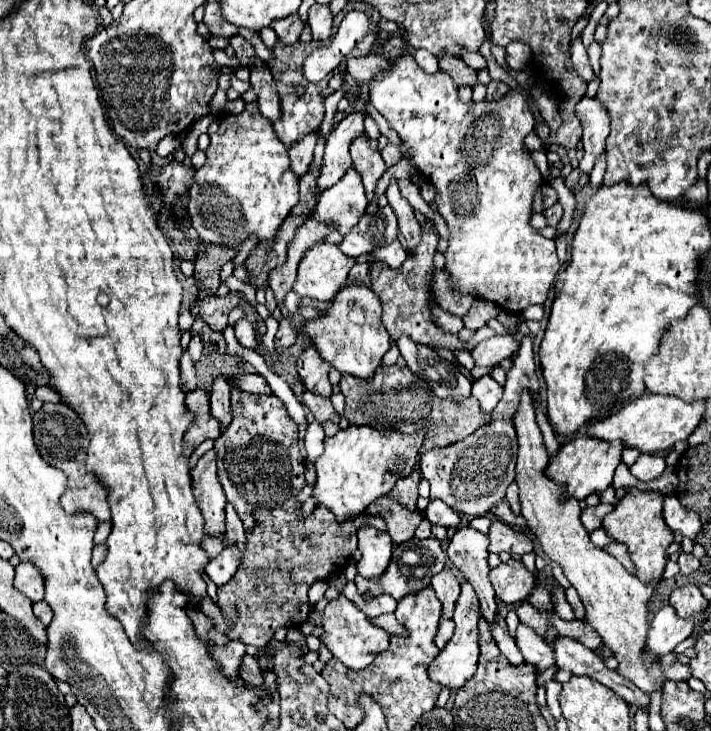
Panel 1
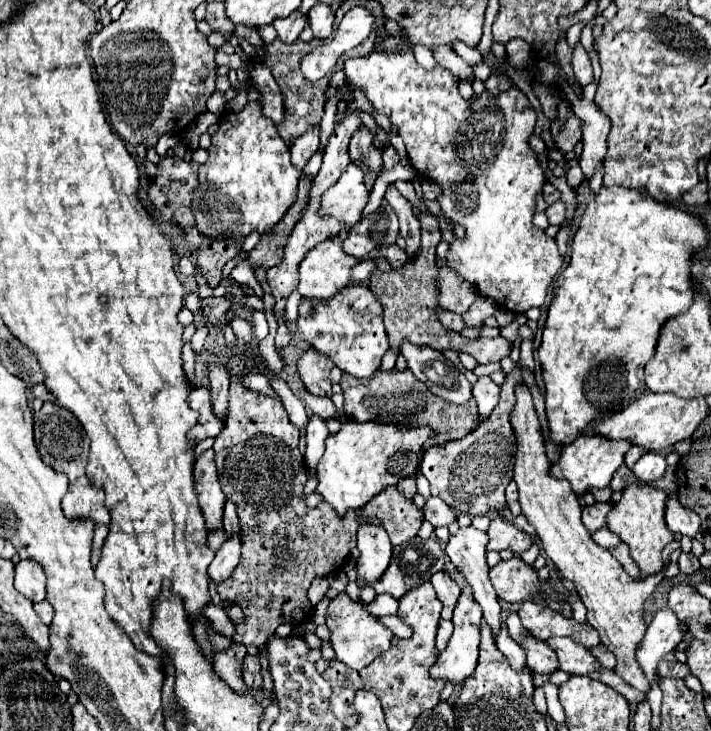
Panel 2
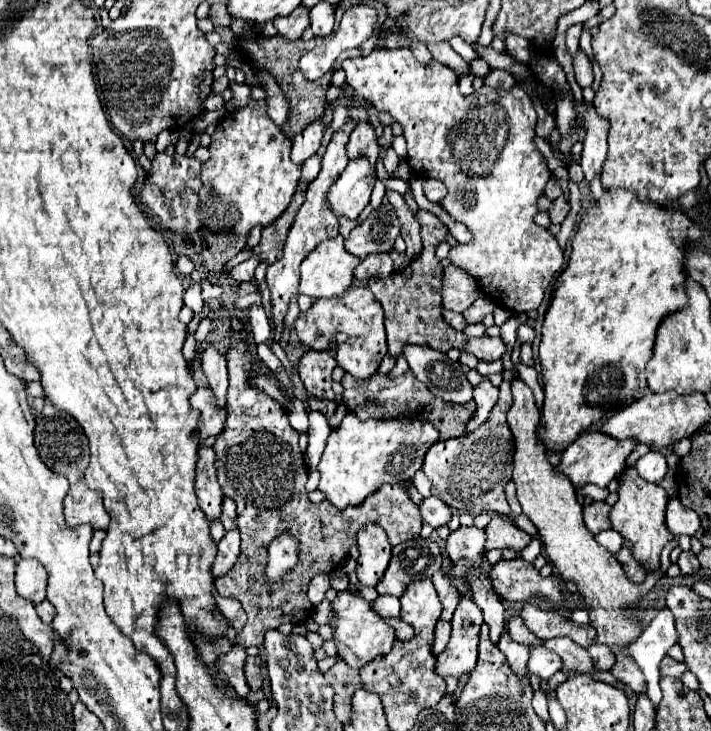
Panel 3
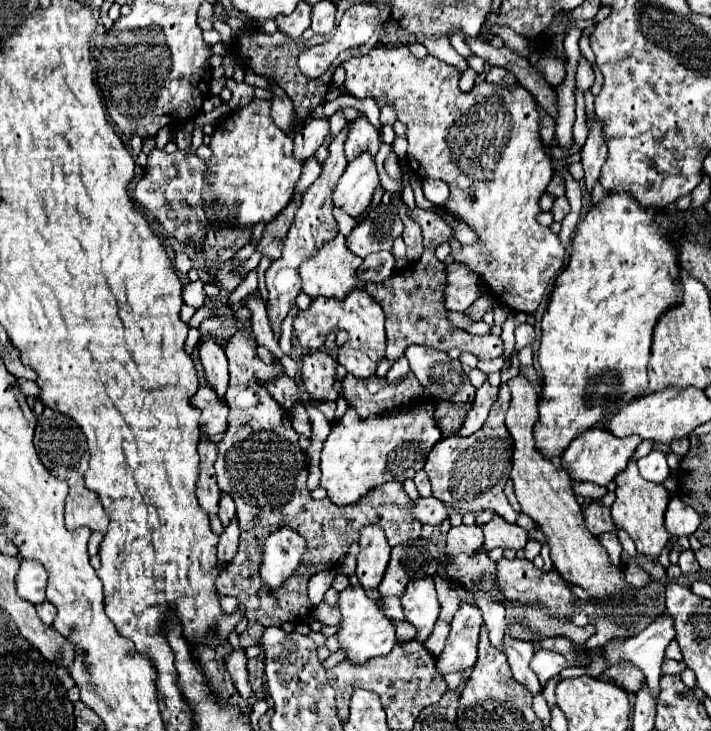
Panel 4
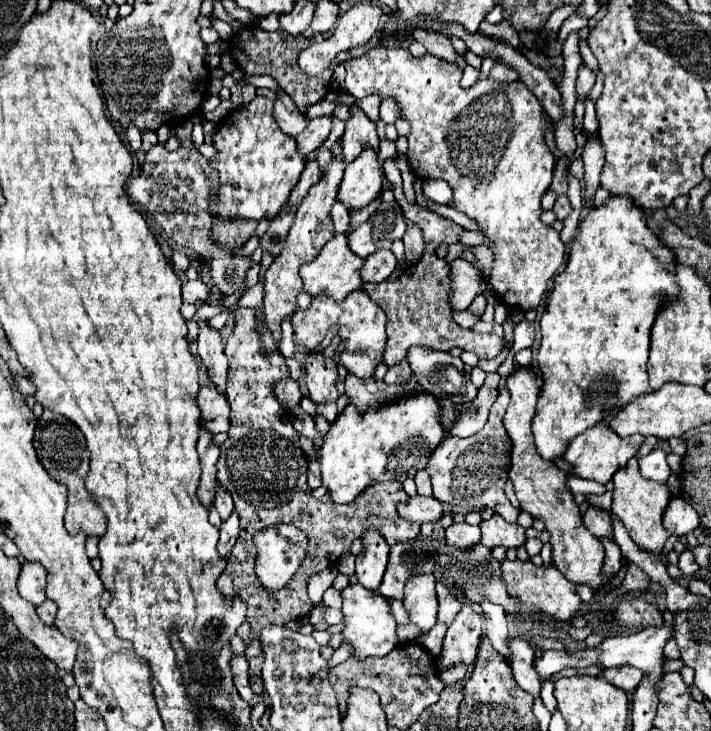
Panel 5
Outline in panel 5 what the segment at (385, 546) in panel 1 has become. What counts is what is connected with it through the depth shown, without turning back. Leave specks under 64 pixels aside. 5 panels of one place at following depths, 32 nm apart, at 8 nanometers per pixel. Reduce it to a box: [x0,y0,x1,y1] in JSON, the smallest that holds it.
[356,530,390,590]

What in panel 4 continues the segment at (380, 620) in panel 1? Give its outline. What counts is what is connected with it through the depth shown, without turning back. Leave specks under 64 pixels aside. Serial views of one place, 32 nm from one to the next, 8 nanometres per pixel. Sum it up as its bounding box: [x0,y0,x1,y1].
[394,621,417,642]

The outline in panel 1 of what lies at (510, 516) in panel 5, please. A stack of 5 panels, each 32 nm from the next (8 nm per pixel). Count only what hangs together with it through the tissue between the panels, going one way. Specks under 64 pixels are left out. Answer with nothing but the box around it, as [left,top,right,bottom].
[420,336,538,518]

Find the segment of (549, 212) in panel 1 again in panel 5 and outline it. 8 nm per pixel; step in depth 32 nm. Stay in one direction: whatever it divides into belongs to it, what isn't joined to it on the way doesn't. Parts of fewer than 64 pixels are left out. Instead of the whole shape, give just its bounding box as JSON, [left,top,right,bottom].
[554,194,572,220]

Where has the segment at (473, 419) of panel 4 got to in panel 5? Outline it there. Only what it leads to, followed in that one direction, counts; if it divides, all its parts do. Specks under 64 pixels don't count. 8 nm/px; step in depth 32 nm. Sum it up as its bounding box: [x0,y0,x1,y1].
[448,386,498,438]

